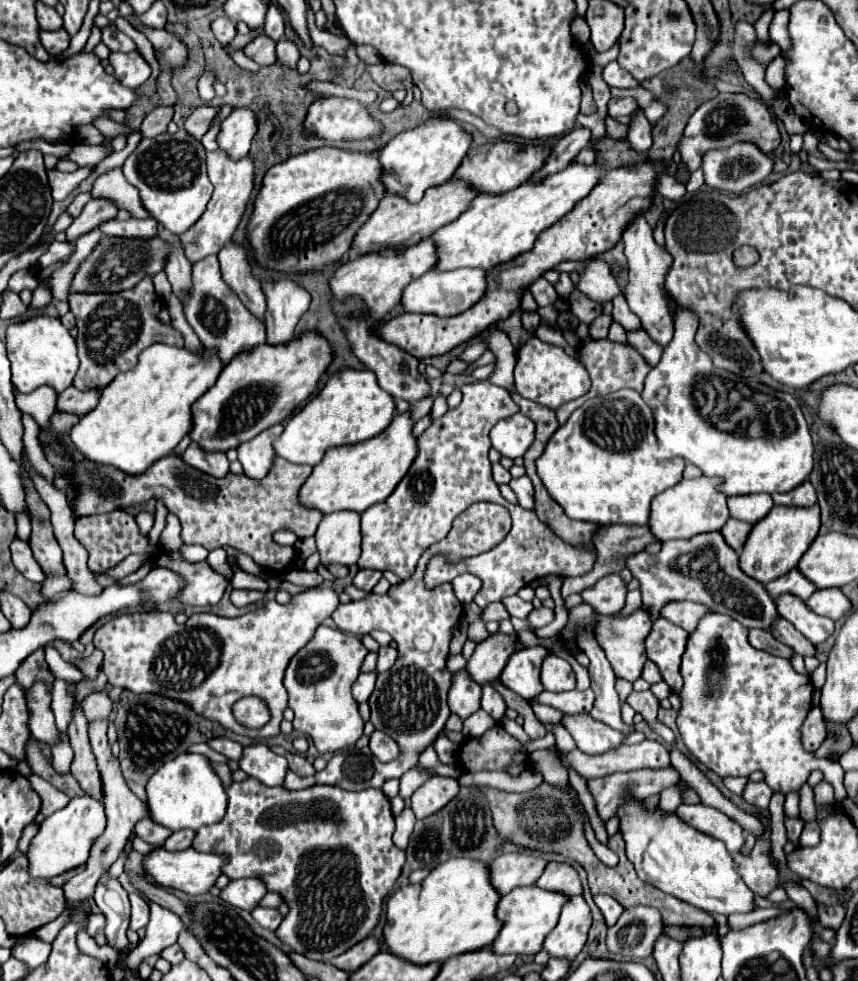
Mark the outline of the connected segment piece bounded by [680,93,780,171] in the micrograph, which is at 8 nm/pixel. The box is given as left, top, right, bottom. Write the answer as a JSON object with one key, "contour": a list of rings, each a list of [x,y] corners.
{"contour":[[[718,93],[714,99],[702,103],[702,107],[698,107],[698,111],[690,117],[680,147],[682,161],[690,167],[690,171],[696,171],[702,165],[702,157],[708,149],[728,147],[730,143],[738,143],[738,141],[758,143],[758,147],[762,147],[762,151],[770,155],[780,145],[778,123],[762,101],[754,101],[746,95]]]}

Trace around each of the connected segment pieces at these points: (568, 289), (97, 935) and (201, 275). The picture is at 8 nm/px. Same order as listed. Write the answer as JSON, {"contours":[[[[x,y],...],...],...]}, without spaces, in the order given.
{"contours":[[[[568,273],[560,275],[560,281],[556,283],[556,291],[558,291],[560,297],[568,297],[574,291],[574,283],[572,283],[572,279],[570,279]]],[[[94,913],[88,917],[88,933],[94,937],[94,941],[98,945],[106,945],[106,935],[104,935],[104,925],[106,925],[106,917],[102,913]]],[[[208,255],[206,259],[200,259],[192,265],[192,287],[184,303],[184,317],[202,341],[202,345],[218,349],[224,363],[228,363],[234,355],[242,351],[266,343],[264,321],[252,315],[238,299],[238,295],[224,283],[216,255]]]]}

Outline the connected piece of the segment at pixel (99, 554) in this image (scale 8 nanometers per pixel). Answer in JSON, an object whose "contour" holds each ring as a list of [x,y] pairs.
{"contour":[[[112,511],[104,515],[90,515],[90,517],[78,517],[76,519],[76,539],[88,549],[90,559],[88,567],[94,573],[104,573],[110,567],[116,567],[122,559],[126,559],[132,553],[146,553],[146,551],[156,551],[148,545],[148,537],[140,535],[138,525],[134,517],[126,511]]]}

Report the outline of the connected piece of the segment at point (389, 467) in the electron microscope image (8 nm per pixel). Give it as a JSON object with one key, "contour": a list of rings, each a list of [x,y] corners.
{"contour":[[[410,409],[406,413],[396,413],[392,423],[380,435],[356,443],[356,445],[340,445],[326,451],[324,459],[314,467],[312,475],[300,489],[300,499],[306,507],[318,507],[324,515],[334,511],[366,511],[374,503],[382,503],[408,473],[410,465],[418,455],[418,443],[412,435],[412,415]]]}

